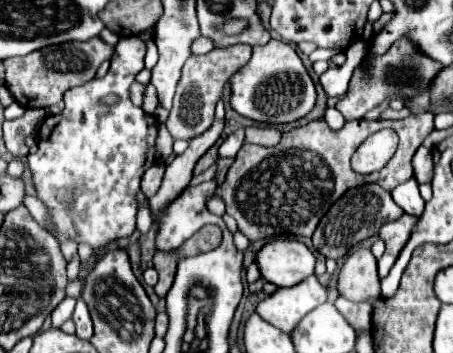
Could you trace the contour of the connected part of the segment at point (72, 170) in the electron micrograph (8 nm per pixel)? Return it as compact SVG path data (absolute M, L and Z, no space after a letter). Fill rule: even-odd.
M122 38L116 44L110 70L104 78L94 78L82 86L70 88L64 94L66 108L58 114L52 128L42 128L38 132L38 152L28 154L28 168L32 172L32 182L36 188L36 198L44 202L52 218L52 234L58 242L74 240L76 244L88 244L98 250L118 238L128 238L136 230L136 212L138 212L138 192L142 174L154 164L156 158L156 134L158 120L152 114L146 114L142 108L130 102L128 90L134 82L134 76L144 68L146 44L132 38ZM106 94L118 94L120 102L114 106L102 106L100 98Z

